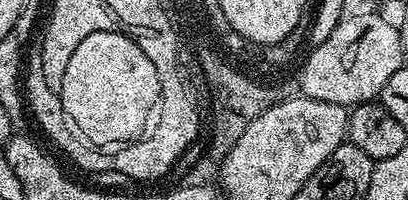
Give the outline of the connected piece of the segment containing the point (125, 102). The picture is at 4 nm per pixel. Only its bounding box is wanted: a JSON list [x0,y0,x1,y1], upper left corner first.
[60,32,162,148]

